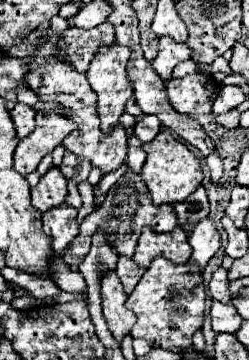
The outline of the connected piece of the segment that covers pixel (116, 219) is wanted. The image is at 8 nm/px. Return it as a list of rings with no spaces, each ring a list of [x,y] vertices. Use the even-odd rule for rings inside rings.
[[[130,168],[122,174],[122,178],[108,190],[108,196],[106,200],[92,212],[84,218],[82,226],[80,226],[80,234],[74,238],[74,242],[68,246],[68,250],[64,252],[64,262],[68,266],[80,266],[82,260],[86,258],[86,252],[90,250],[92,246],[92,236],[102,228],[106,230],[106,240],[118,250],[120,256],[126,256],[126,258],[134,258],[134,252],[136,252],[136,244],[138,244],[138,236],[142,232],[144,226],[150,226],[150,228],[160,228],[160,226],[166,226],[166,224],[174,224],[176,226],[176,216],[174,216],[174,210],[172,206],[154,206],[152,200],[150,200],[150,192],[148,192],[148,186],[144,184],[142,176],[132,172]]]

